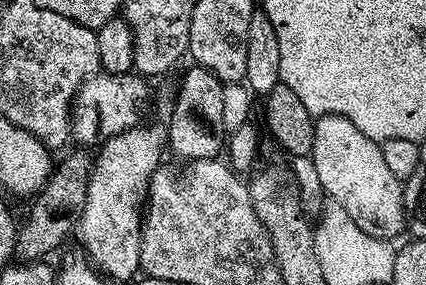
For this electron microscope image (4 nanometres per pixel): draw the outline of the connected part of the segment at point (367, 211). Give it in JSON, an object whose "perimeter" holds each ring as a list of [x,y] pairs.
{"perimeter":[[[330,113],[315,117],[310,161],[310,168],[321,178],[324,194],[333,204],[341,207],[341,211],[345,211],[345,215],[349,215],[349,219],[365,231],[365,235],[395,239],[402,229],[404,232],[409,221],[409,214],[403,207],[404,182],[390,173],[380,142],[357,131],[357,127],[341,115]]]}

